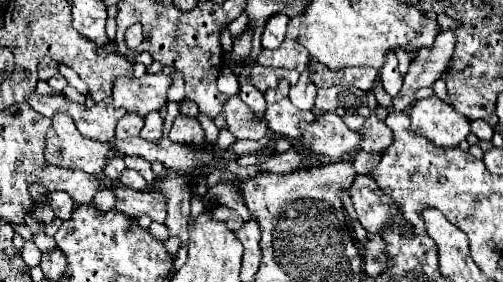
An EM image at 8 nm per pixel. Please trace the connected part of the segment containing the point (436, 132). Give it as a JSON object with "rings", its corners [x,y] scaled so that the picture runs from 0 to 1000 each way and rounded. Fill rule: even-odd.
{"rings":[[[869,344],[825,358],[813,415],[817,465],[857,493],[869,521],[909,521],[936,472],[928,415]]]}

